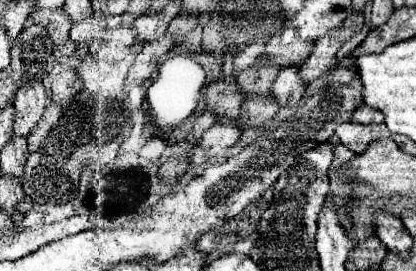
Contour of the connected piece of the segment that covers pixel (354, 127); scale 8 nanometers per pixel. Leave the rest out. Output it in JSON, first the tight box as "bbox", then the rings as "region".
{"bbox":[334,122,398,154],"region":[[[348,122],[348,124],[340,124],[334,132],[336,140],[340,144],[344,144],[346,148],[350,148],[354,154],[360,154],[368,148],[368,144],[372,140],[378,140],[382,136],[388,136],[392,140],[398,142],[398,136],[392,134],[384,124],[378,126],[364,126],[364,124],[356,124],[356,122]]]}

